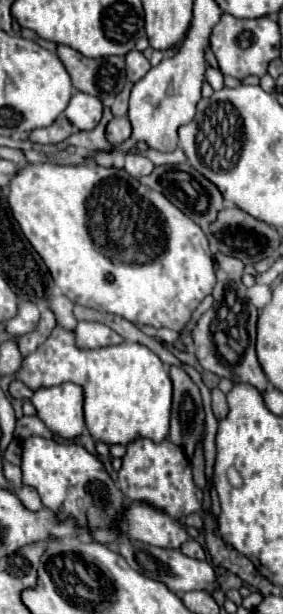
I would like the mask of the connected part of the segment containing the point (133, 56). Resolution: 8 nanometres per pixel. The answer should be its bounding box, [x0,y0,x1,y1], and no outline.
[126,50,150,82]

